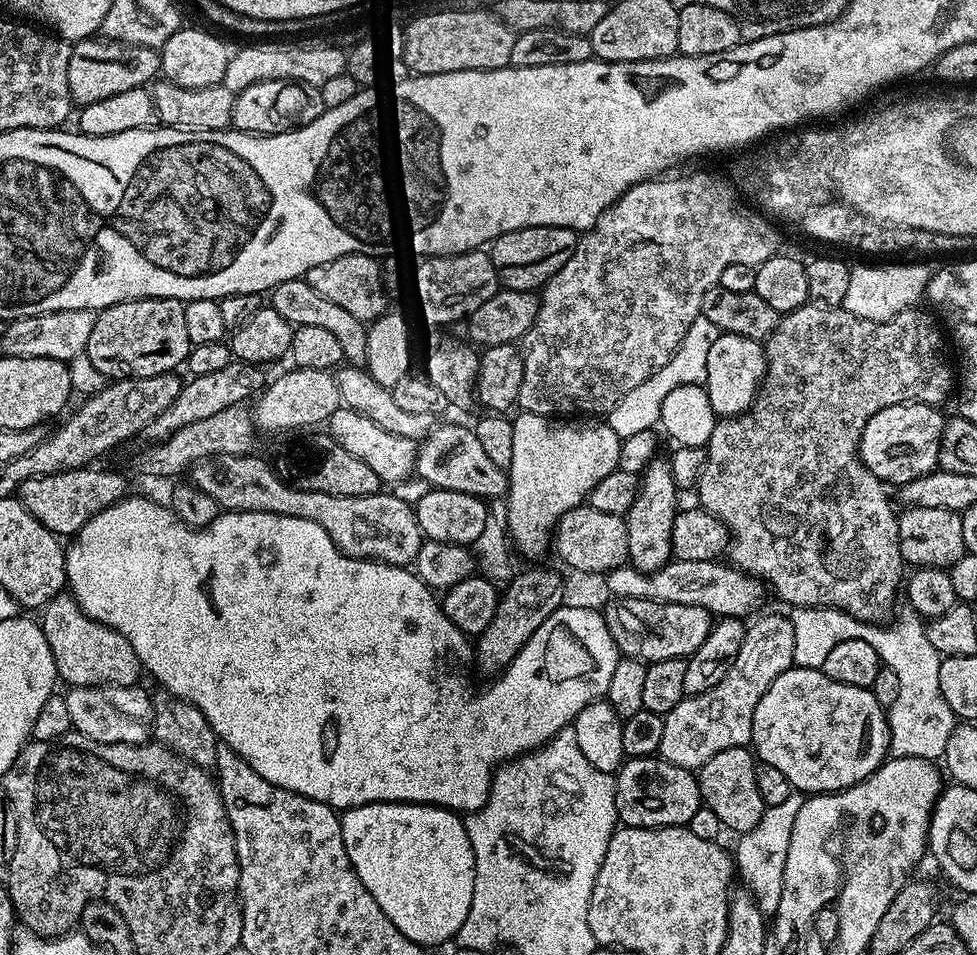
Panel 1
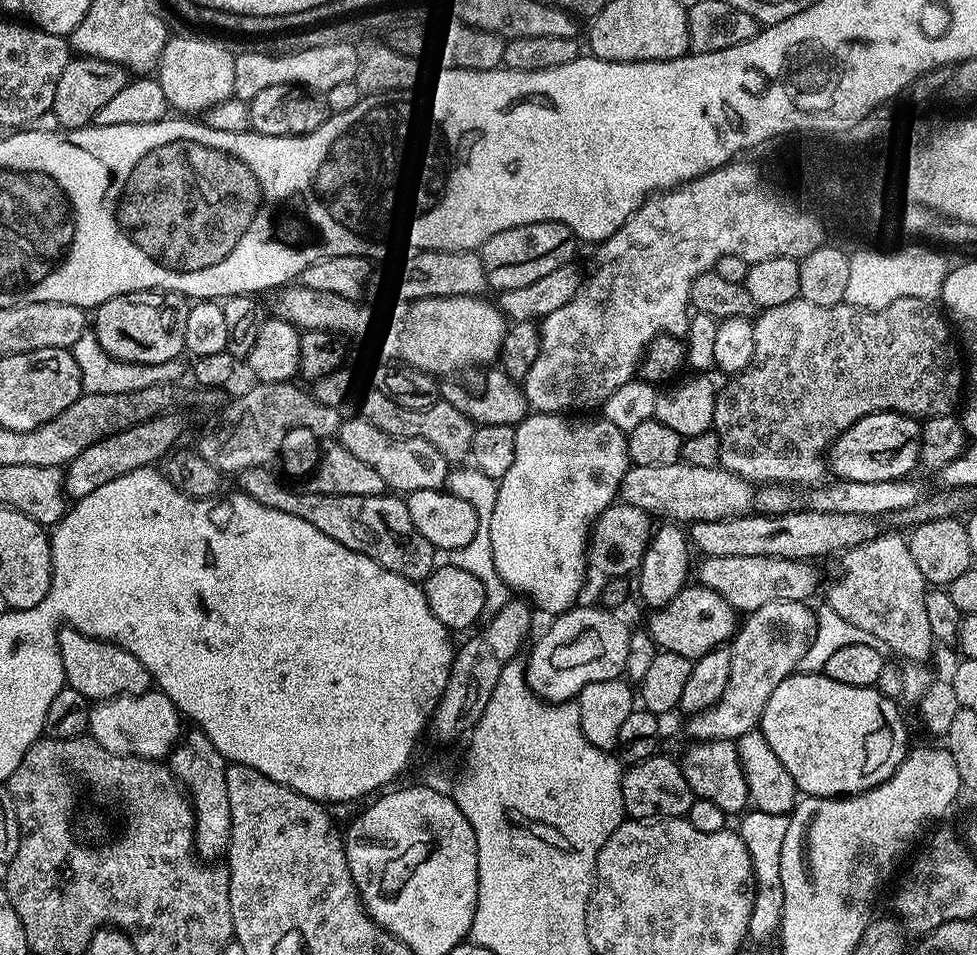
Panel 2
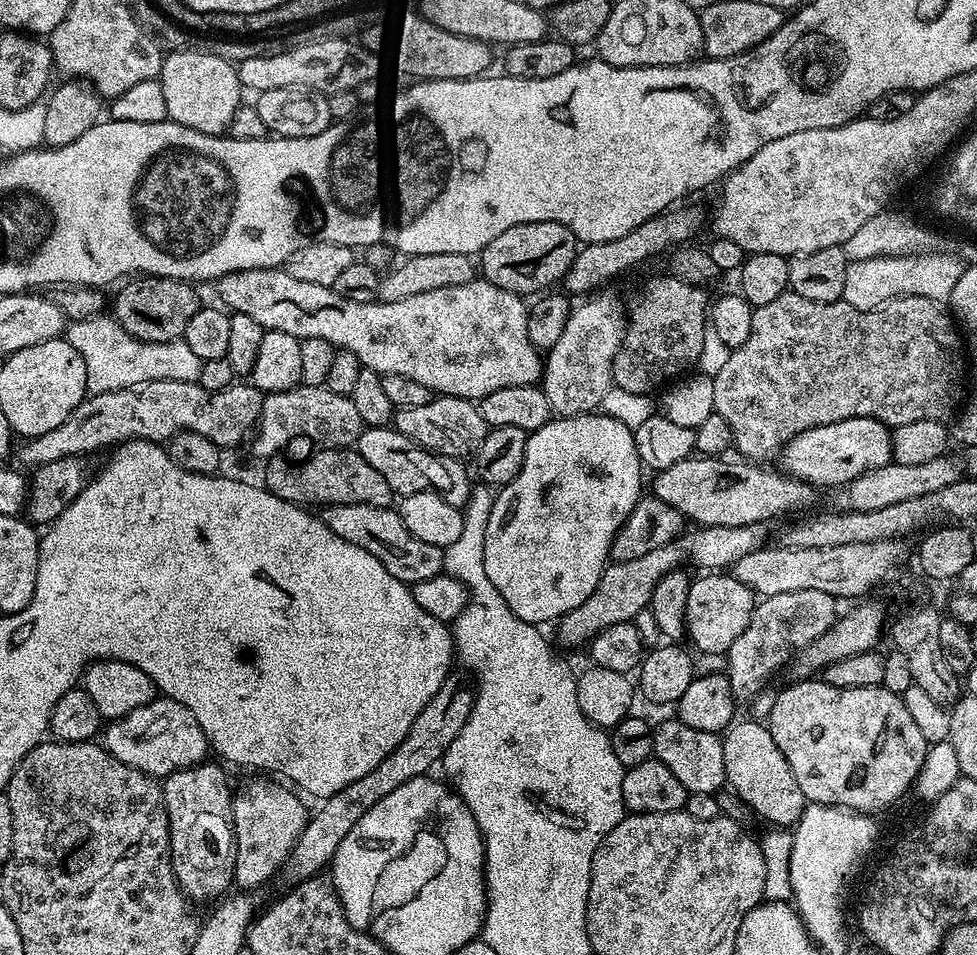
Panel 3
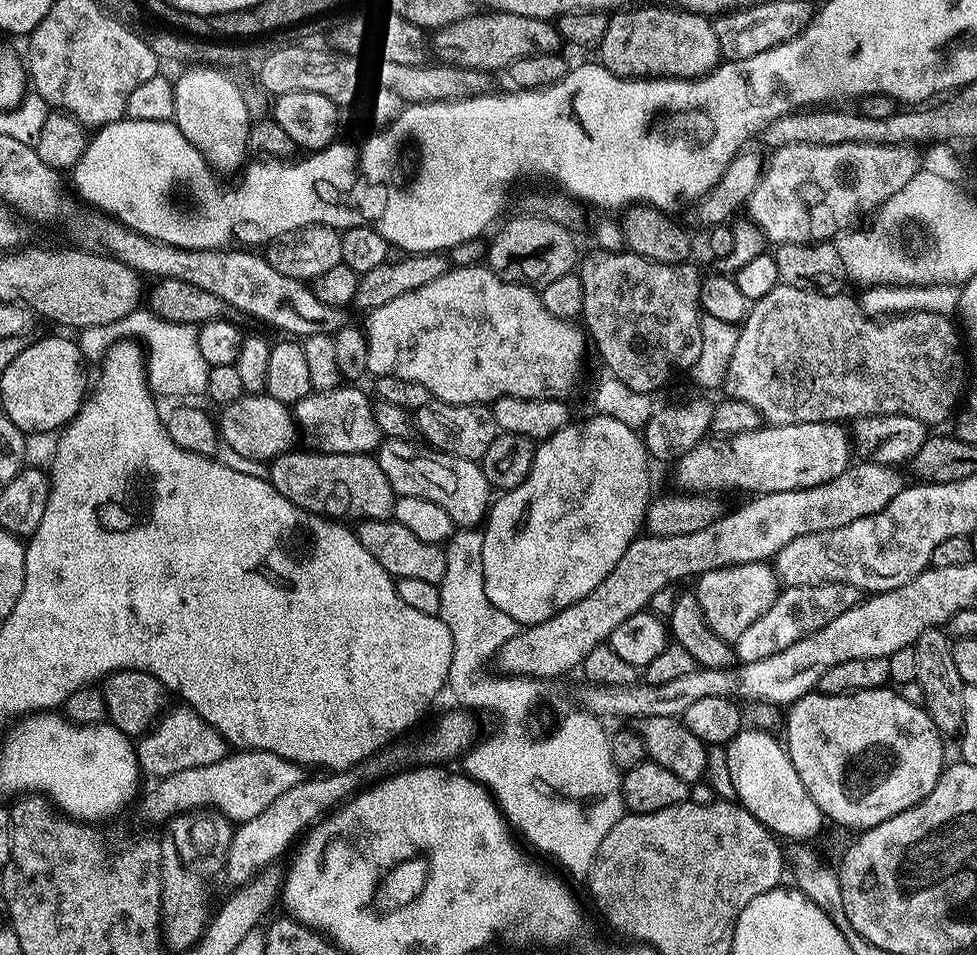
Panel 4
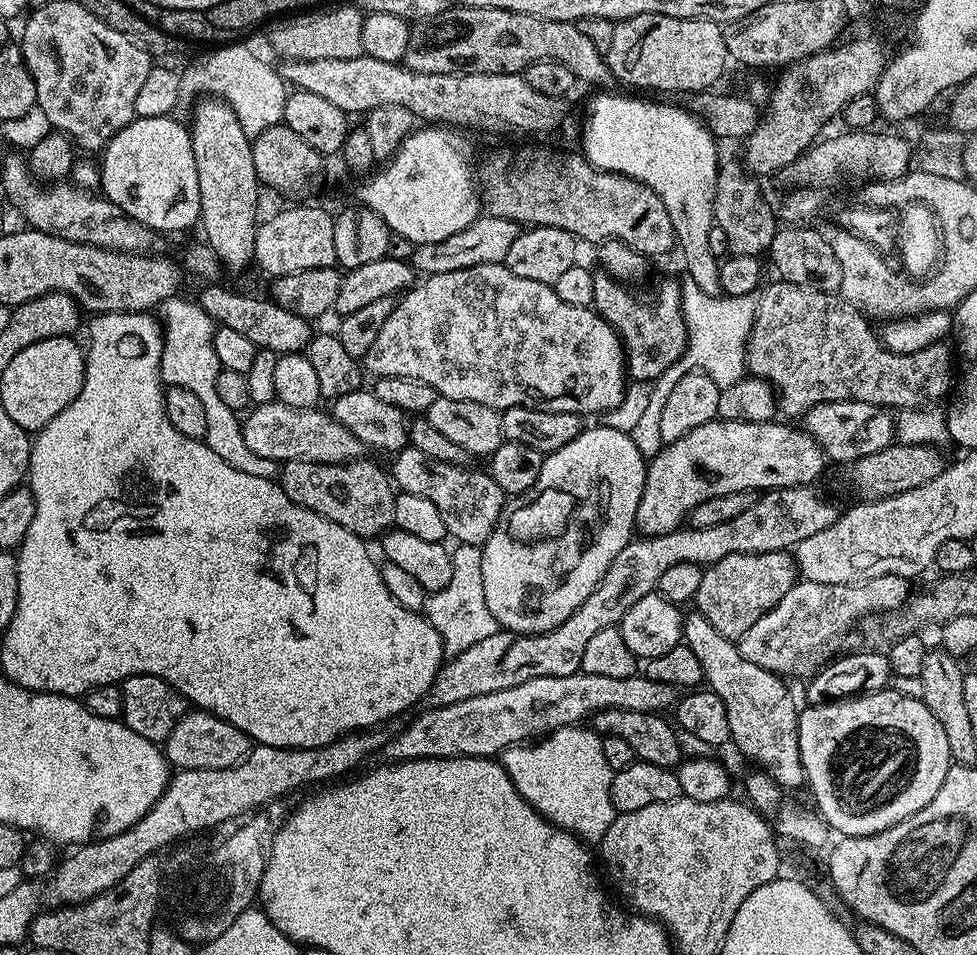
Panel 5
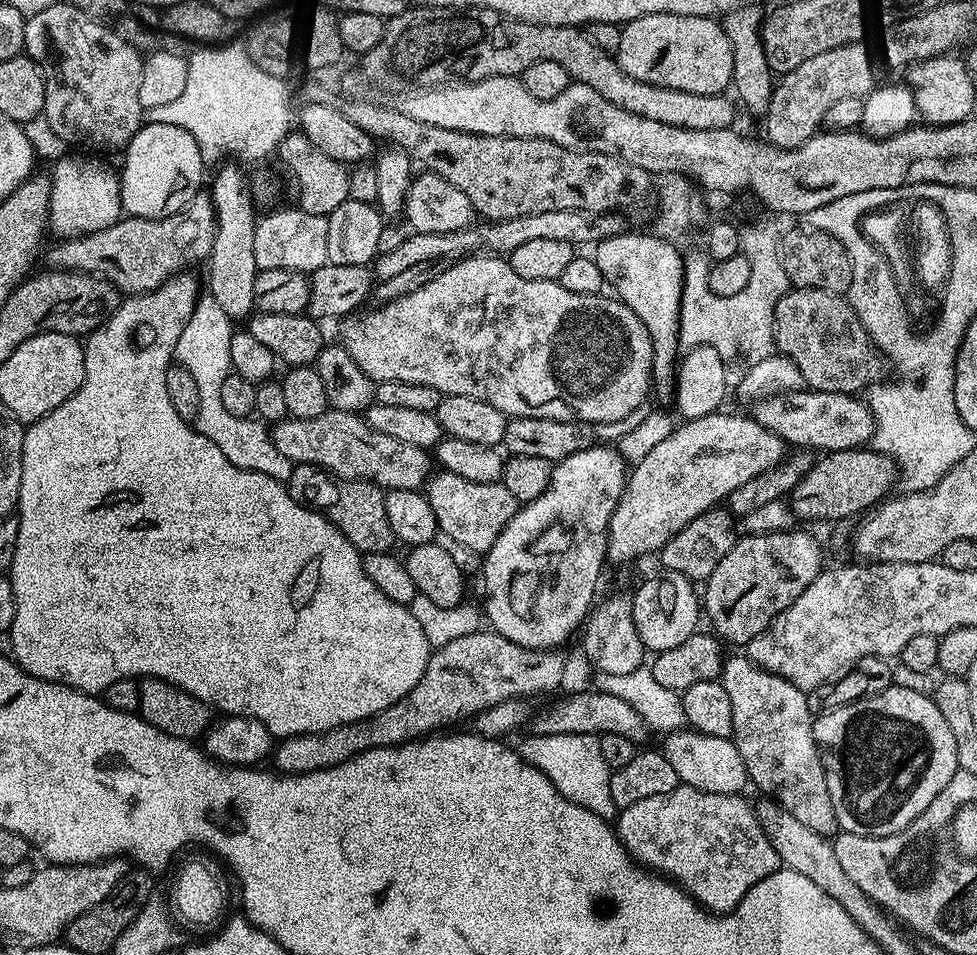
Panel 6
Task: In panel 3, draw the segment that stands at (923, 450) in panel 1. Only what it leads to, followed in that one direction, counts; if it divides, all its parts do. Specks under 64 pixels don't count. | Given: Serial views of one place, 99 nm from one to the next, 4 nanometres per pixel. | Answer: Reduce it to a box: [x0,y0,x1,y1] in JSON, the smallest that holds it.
[778,418,893,490]

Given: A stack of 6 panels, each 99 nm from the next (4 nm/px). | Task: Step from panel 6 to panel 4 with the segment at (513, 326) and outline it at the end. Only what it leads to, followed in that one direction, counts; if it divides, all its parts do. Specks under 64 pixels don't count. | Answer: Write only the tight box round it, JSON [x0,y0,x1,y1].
[366,264,586,405]

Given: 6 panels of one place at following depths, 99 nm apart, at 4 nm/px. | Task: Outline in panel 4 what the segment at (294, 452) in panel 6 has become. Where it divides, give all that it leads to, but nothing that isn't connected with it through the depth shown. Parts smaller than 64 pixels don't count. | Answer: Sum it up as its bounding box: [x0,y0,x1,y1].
[218,394,298,462]

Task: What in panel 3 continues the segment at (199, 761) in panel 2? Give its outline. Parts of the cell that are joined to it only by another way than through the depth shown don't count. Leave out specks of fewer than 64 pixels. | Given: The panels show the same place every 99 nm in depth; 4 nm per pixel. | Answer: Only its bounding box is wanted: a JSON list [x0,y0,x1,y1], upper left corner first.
[162,763,236,902]

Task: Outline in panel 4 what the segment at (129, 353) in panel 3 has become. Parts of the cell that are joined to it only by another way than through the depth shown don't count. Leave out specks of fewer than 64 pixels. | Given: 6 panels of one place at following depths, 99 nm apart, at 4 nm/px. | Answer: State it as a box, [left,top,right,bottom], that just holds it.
[78,308,211,398]

